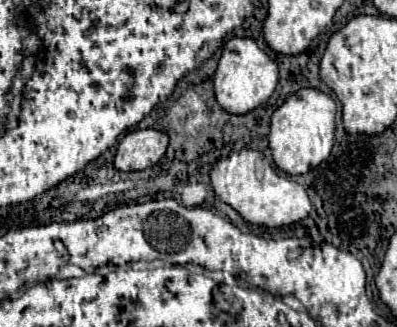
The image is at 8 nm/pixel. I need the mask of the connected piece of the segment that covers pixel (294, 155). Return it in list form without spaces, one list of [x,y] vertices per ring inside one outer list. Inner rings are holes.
[[[298,89],[288,97],[274,113],[268,133],[268,147],[274,163],[288,175],[302,175],[318,167],[332,151],[336,131],[336,103],[334,99],[318,89]]]

